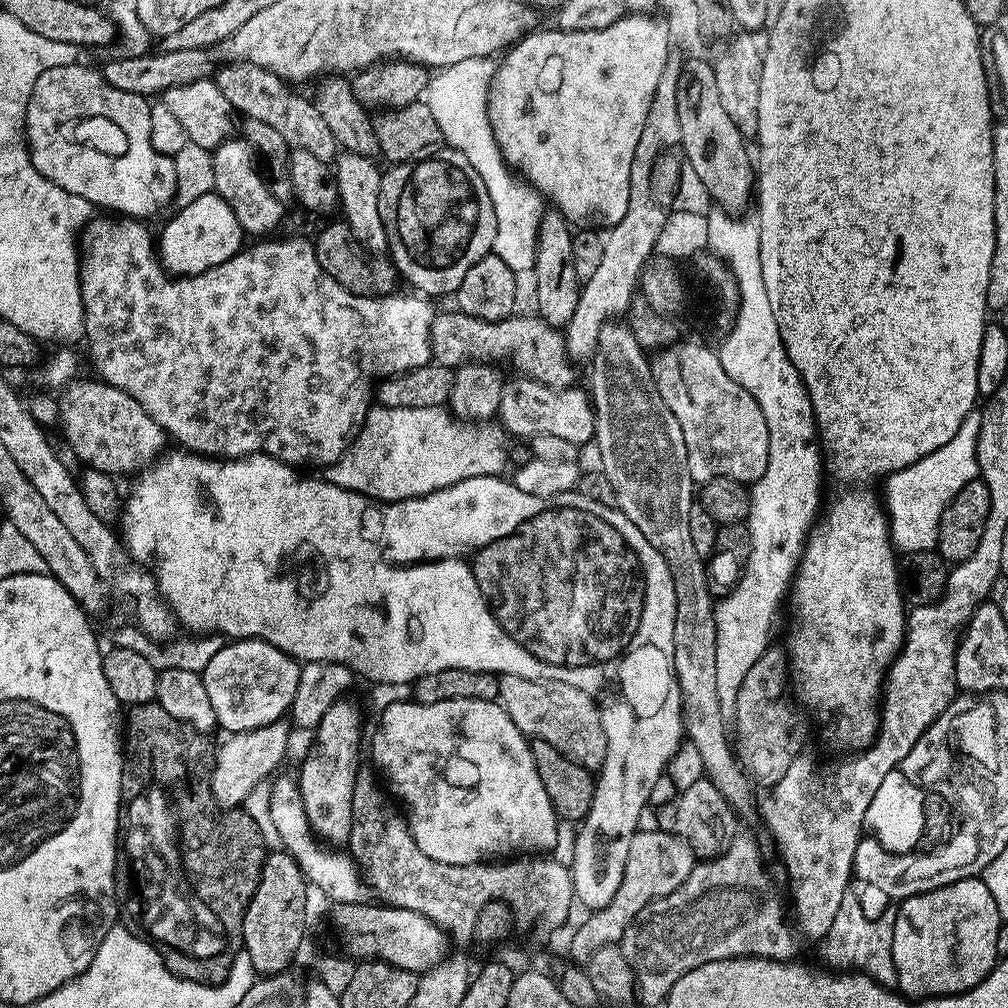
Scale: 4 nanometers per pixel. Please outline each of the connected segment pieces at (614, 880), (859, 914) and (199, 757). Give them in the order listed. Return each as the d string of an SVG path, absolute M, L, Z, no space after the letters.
M189 450L165 451L142 474L135 477L133 488L122 504L122 540L135 563L150 566L156 577L159 595L172 607L177 621L192 634L220 633L237 640L265 640L297 662L325 660L345 664L357 677L365 676L369 685L378 683L412 684L426 674L438 670L478 670L505 676L530 678L558 684L574 684L593 697L600 710L602 730L608 739L608 758L598 770L596 793L590 810L584 815L572 844L572 895L584 910L606 906L626 874L626 858L630 854L630 838L641 827L640 815L649 807L654 782L665 775L672 755L680 748L685 735L684 718L680 706L680 687L674 670L674 614L676 591L674 578L667 562L646 542L646 534L626 518L619 508L604 506L577 490L563 492L550 498L522 494L511 480L500 476L466 478L446 490L409 500L371 500L357 492L346 490L330 481L312 476L299 476L297 469L273 456L241 456L217 458Z
M845 895L842 906L838 906L838 914L834 918L834 926L830 926L823 945L824 952L833 969L855 970L864 973L879 984L892 986L896 984L894 970L894 954L892 953L892 935L894 934L895 911L889 910L881 914L877 920L871 920L864 913L864 908L852 897Z
M153 703L151 706L147 704L137 704L131 709L132 712L127 713L126 724L127 733L134 738L142 738L143 735L140 732L136 732L136 728L140 728L140 724L164 724L164 732L172 732L172 748L168 748L168 744L156 744L156 748L152 748L152 768L157 769L157 773L161 775L165 782L146 782L136 794L148 794L148 792L158 792L162 798L164 798L164 804L166 808L176 808L176 804L180 804L180 816L184 816L184 842L182 842L182 848L180 848L180 854L178 854L178 846L176 842L174 844L174 862L176 866L182 864L182 868L190 868L190 892L182 892L180 886L148 886L144 884L138 889L138 895L140 895L140 900L144 903L144 913L140 916L140 928L139 931L143 933L145 937L151 943L156 945L158 951L160 951L160 956L164 959L164 965L171 970L178 978L183 980L193 980L199 984L220 984L227 977L229 972L232 970L232 963L234 958L242 950L242 945L244 939L242 938L242 922L244 921L244 915L246 914L246 906L250 902L250 898L254 894L254 890L258 886L260 881L260 875L262 874L262 866L264 865L264 858L266 855L266 847L264 845L264 840L262 834L259 832L258 826L255 824L255 820L248 814L246 810L240 810L240 812L220 812L220 808L216 805L216 800L212 795L214 795L214 789L212 786L212 772L214 769L214 744L208 741L209 737L205 733L200 732L196 728L192 728L189 724L183 724L178 718L173 718L173 720L168 720L168 714L166 710L162 710L162 706L158 703Z

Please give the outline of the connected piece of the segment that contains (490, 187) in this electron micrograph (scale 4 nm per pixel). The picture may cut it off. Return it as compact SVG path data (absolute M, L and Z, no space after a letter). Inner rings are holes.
M478 56L441 69L429 79L426 103L437 119L443 141L464 153L470 166L478 171L478 176L486 184L487 194L494 206L496 224L492 252L502 258L513 272L523 274L535 267L537 238L546 205L543 196L508 167L494 138L489 120L488 94L495 65L491 57Z

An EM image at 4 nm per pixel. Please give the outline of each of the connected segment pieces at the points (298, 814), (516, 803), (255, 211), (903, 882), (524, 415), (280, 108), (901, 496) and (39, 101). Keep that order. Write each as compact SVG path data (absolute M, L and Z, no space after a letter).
M280 780L271 785L270 812L278 834L284 842L283 851L289 852L304 871L304 878L309 885L321 888L336 904L367 904L370 900L370 889L356 861L347 851L325 846L318 839L312 827L308 825L304 803L300 797L297 781Z
M454 698L450 702L434 702L433 704L407 702L389 706L379 713L378 718L380 718L380 725L377 726L376 733L372 736L373 762L371 763L382 777L383 783L390 789L391 795L397 801L404 800L403 807L406 809L408 829L412 832L414 842L418 842L418 848L422 850L422 854L426 854L426 858L434 858L434 862L466 866L488 862L493 858L516 858L521 854L544 854L547 853L544 852L547 848L552 848L559 842L562 824L550 802L550 794L546 792L546 786L542 784L542 778L538 776L529 737L525 736L522 730L518 730L518 726L514 726L503 704L496 700L479 700L478 698Z
M229 138L214 149L212 161L216 167L214 191L232 207L245 233L252 235L253 232L256 238L275 233L272 231L279 226L286 208L278 202L278 198L274 198L274 194L270 194L270 190L266 190L266 182L262 182L260 171L256 169L256 155L252 153L252 147L243 138Z
M864 836L855 847L852 871L857 881L860 879L872 883L880 893L894 900L917 896L972 878L969 872L964 872L964 844L956 844L956 840L950 844L950 848L943 847L930 853L896 854L884 849L874 837Z
M520 378L516 385L505 383L500 399L499 423L505 432L516 438L531 438L538 434L555 434L566 442L583 446L596 435L596 413L589 393L580 386L547 388L537 380Z
M231 61L217 69L214 76L216 84L222 90L226 100L230 102L233 111L243 117L248 116L258 122L268 123L274 130L286 138L292 148L310 150L317 158L329 162L335 161L338 155L338 145L334 134L330 134L330 126L326 126L326 118L322 118L320 109L311 99L291 92L289 85L264 67L253 63Z
M980 412L966 414L958 434L946 446L926 454L918 462L892 473L883 481L882 503L888 514L888 528L892 532L893 545L901 553L931 552L936 547L940 519L946 506L971 480L980 474L978 466L978 436Z
M77 62L70 66L54 66L41 74L38 82L34 82L34 90L30 94L30 102L28 103L26 118L24 119L28 153L38 170L38 174L50 178L50 182L62 186L62 190L66 190L70 195L86 198L86 202L90 202L97 209L109 208L112 211L109 213L119 214L124 218L148 218L144 216L154 215L163 204L169 203L171 205L176 195L176 171L174 170L172 157L158 154L158 150L154 150L154 146L150 142L151 109L152 104L145 97L138 94L128 94L126 90L120 90L118 86L112 86L110 82L106 82L103 71L96 69L95 72L94 69L87 68L84 62Z

